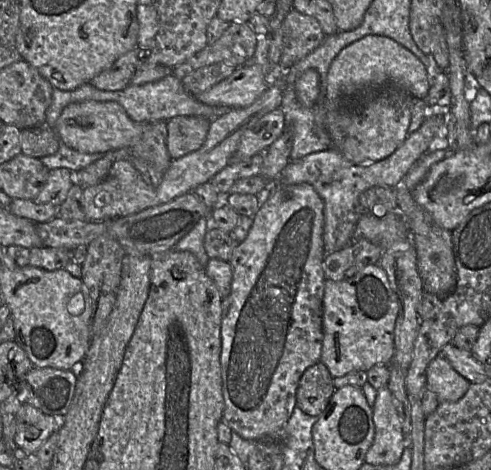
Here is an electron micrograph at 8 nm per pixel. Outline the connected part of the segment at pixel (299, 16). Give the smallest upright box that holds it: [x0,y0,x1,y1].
[280,9,326,68]

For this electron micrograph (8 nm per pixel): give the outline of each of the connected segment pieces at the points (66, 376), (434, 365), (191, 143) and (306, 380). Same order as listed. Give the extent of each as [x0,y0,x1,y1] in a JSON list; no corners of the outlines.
[[17,367,77,416],[426,355,471,403],[166,116,211,159],[296,361,335,417]]

